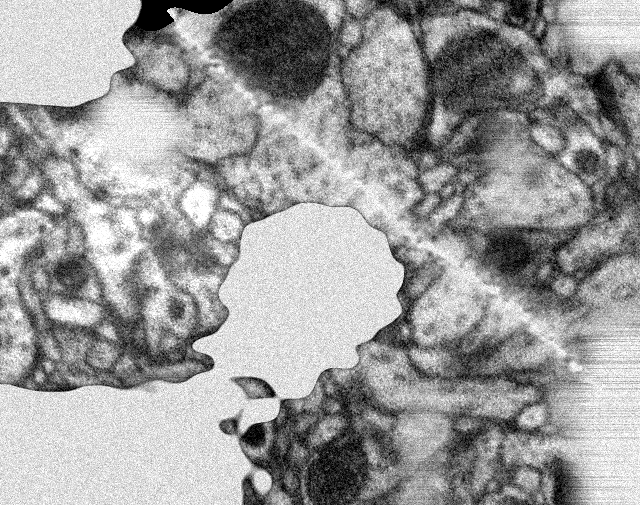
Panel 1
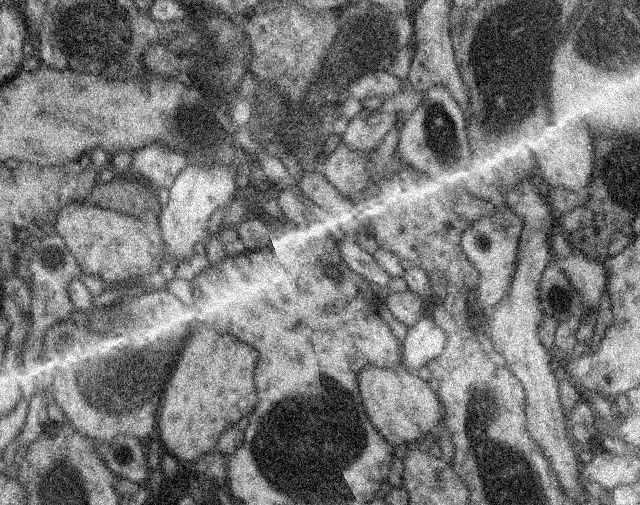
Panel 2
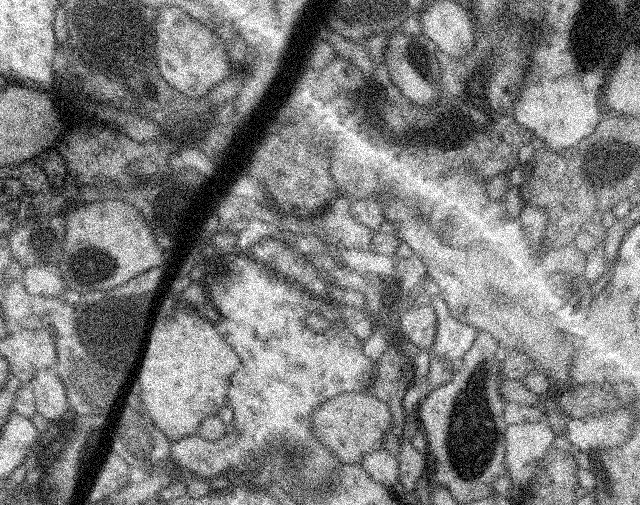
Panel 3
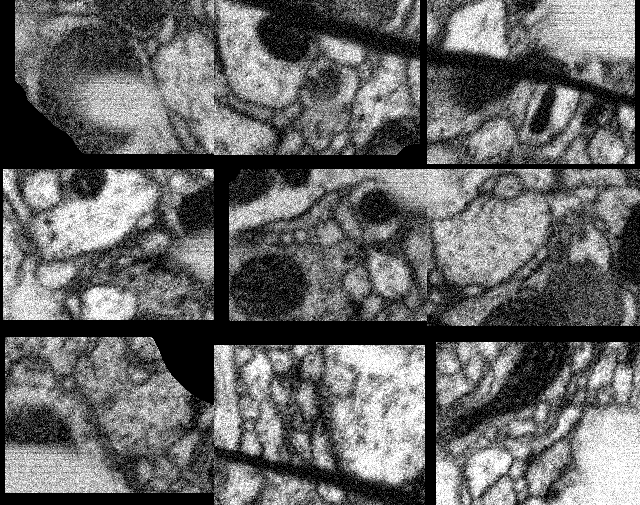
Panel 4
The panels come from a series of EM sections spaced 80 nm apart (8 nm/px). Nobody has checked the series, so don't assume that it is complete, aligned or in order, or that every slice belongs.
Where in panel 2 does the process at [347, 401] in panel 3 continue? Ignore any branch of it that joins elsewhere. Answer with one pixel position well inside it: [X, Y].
[402, 408]

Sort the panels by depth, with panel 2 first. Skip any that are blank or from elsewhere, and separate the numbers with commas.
2, 1, 4, 3

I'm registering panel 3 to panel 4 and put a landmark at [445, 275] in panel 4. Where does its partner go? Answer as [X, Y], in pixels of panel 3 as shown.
[192, 320]

